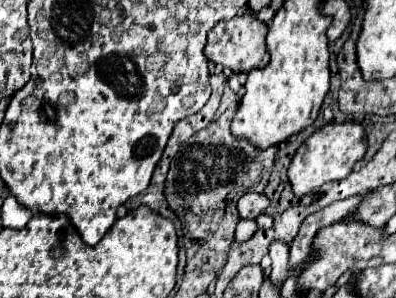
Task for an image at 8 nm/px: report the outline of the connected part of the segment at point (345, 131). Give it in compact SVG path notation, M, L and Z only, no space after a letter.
M345 121L345 123L327 123L321 129L317 129L307 141L297 149L291 167L289 167L289 183L293 187L295 195L305 195L319 191L323 183L339 181L347 177L353 171L353 165L363 159L367 151L365 143L365 129L361 123Z

